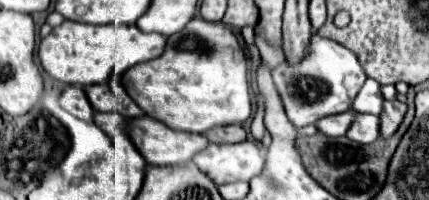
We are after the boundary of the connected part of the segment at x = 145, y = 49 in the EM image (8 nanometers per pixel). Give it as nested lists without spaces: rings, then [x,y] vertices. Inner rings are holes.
[[[64,20],[38,46],[42,68],[64,84],[102,84],[108,82],[112,68],[124,74],[134,64],[158,58],[166,48],[166,36],[156,32],[142,32],[136,25],[94,25]]]

